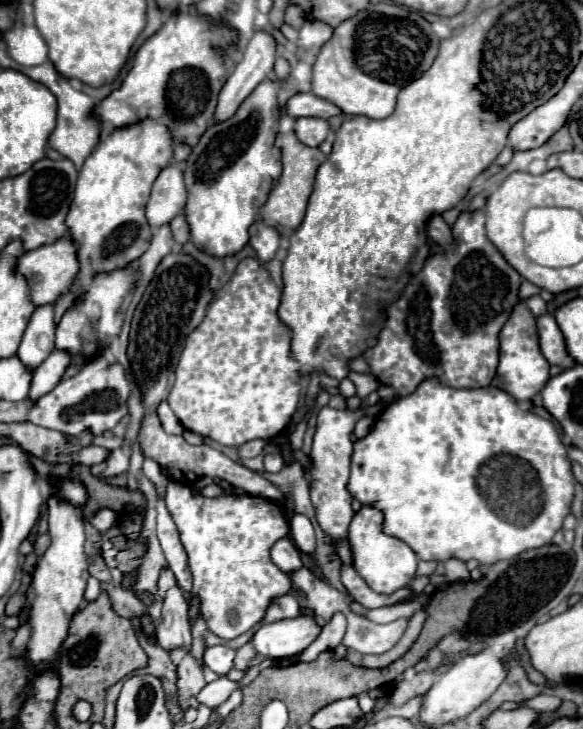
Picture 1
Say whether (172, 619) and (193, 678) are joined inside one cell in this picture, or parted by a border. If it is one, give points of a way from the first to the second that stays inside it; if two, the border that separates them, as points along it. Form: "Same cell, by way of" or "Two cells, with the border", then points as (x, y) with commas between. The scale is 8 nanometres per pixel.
Two cells, with the border (176, 672), (177, 664), (174, 660), (174, 654), (177, 654), (179, 651), (191, 649)

